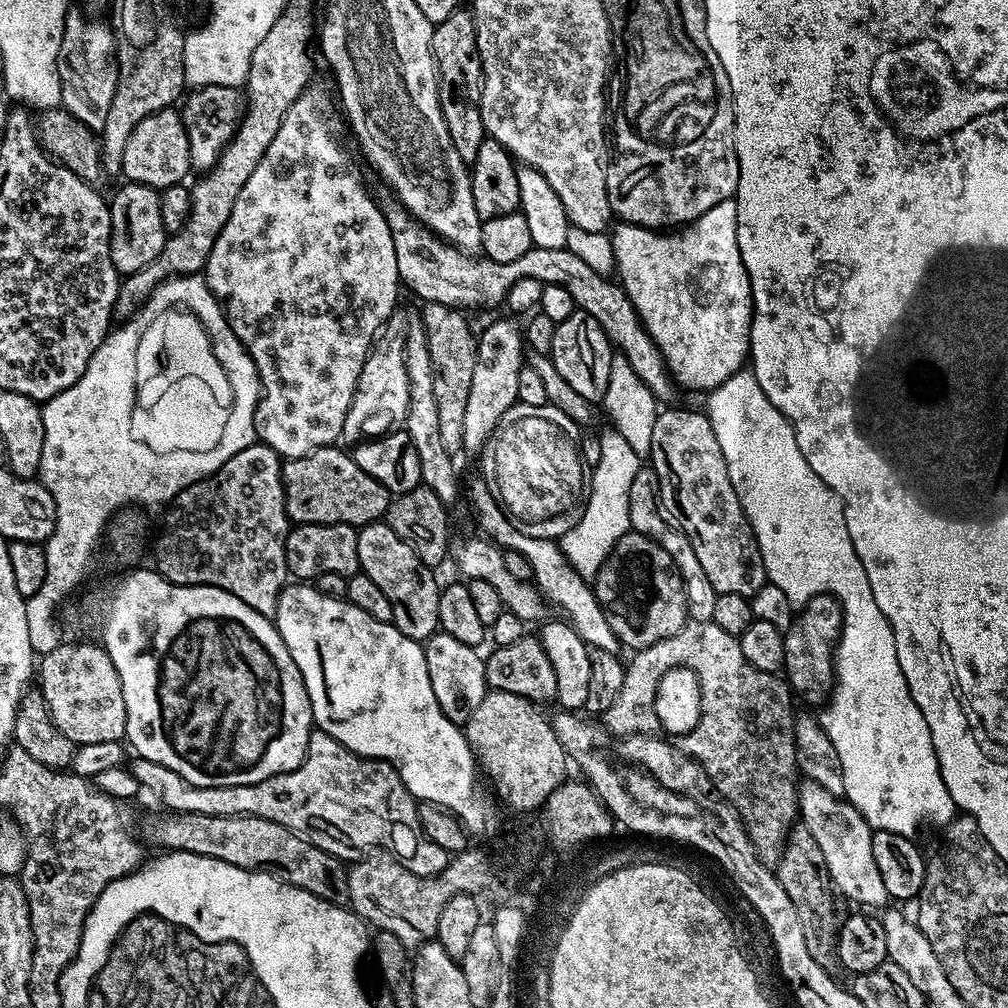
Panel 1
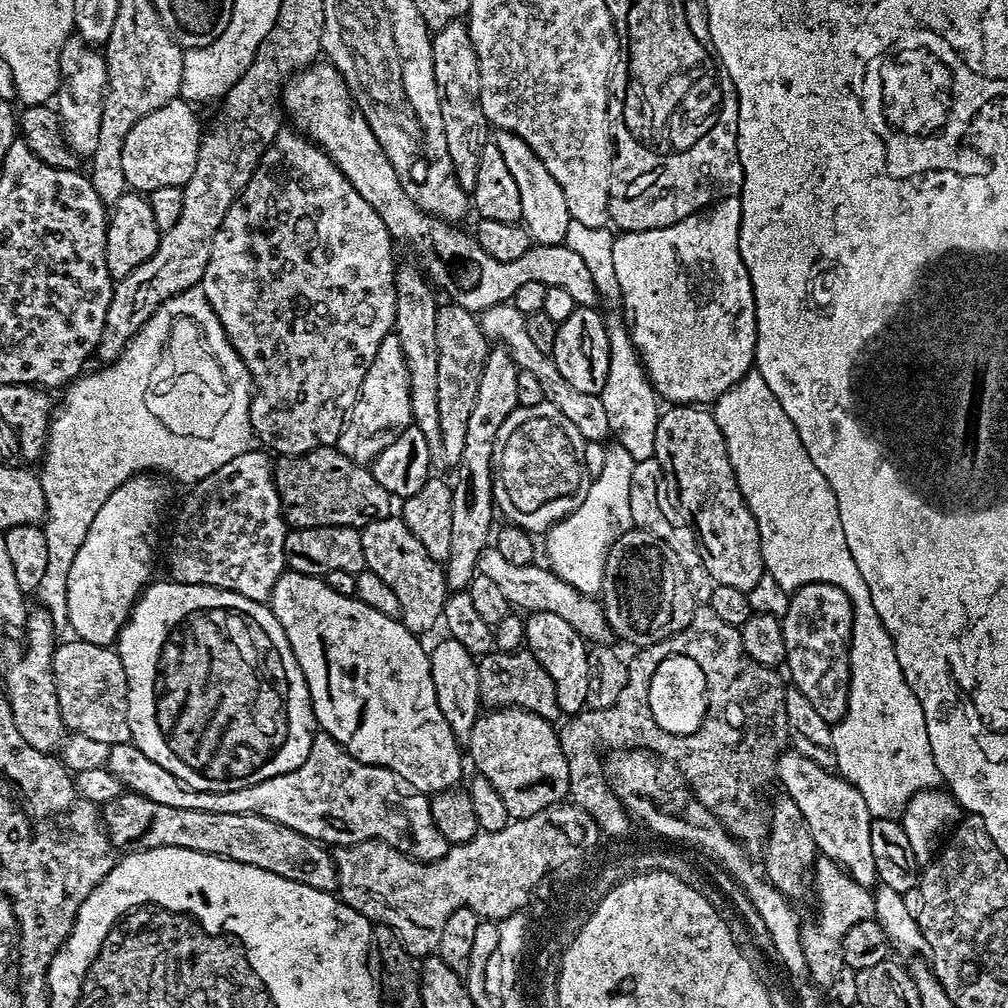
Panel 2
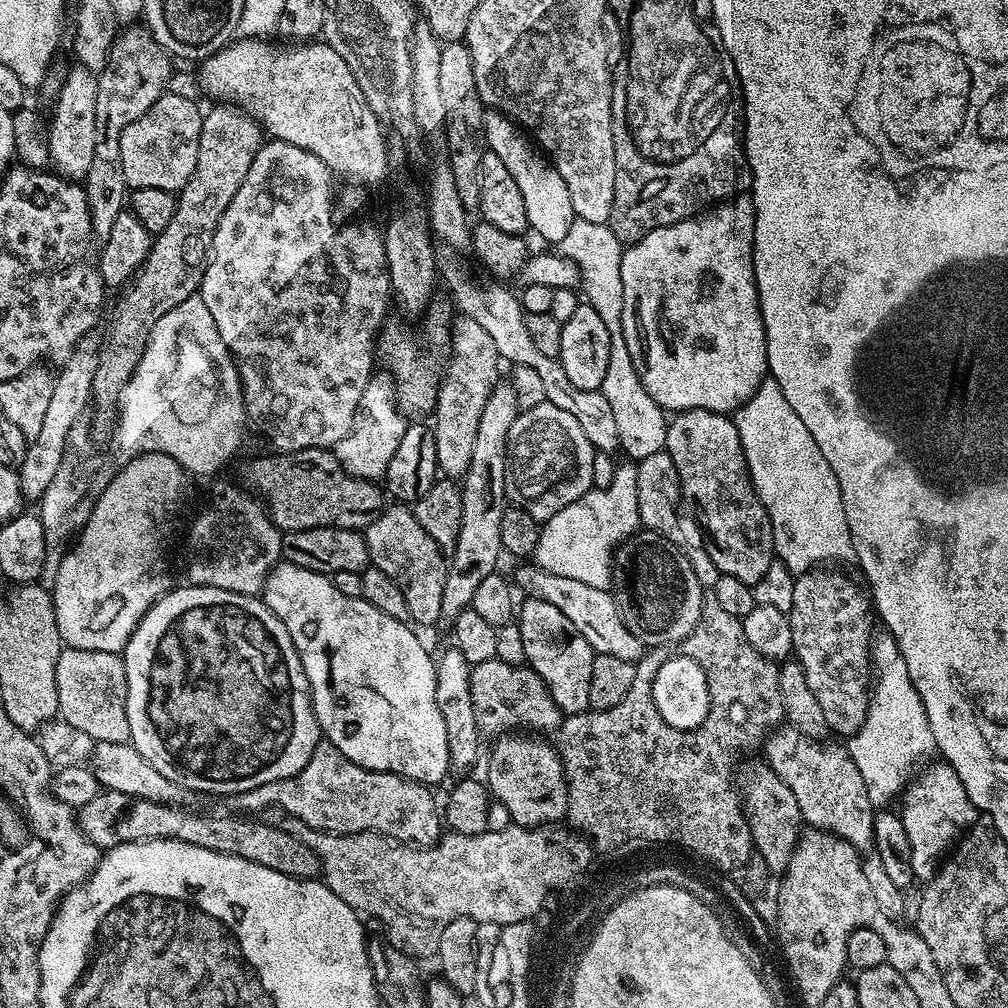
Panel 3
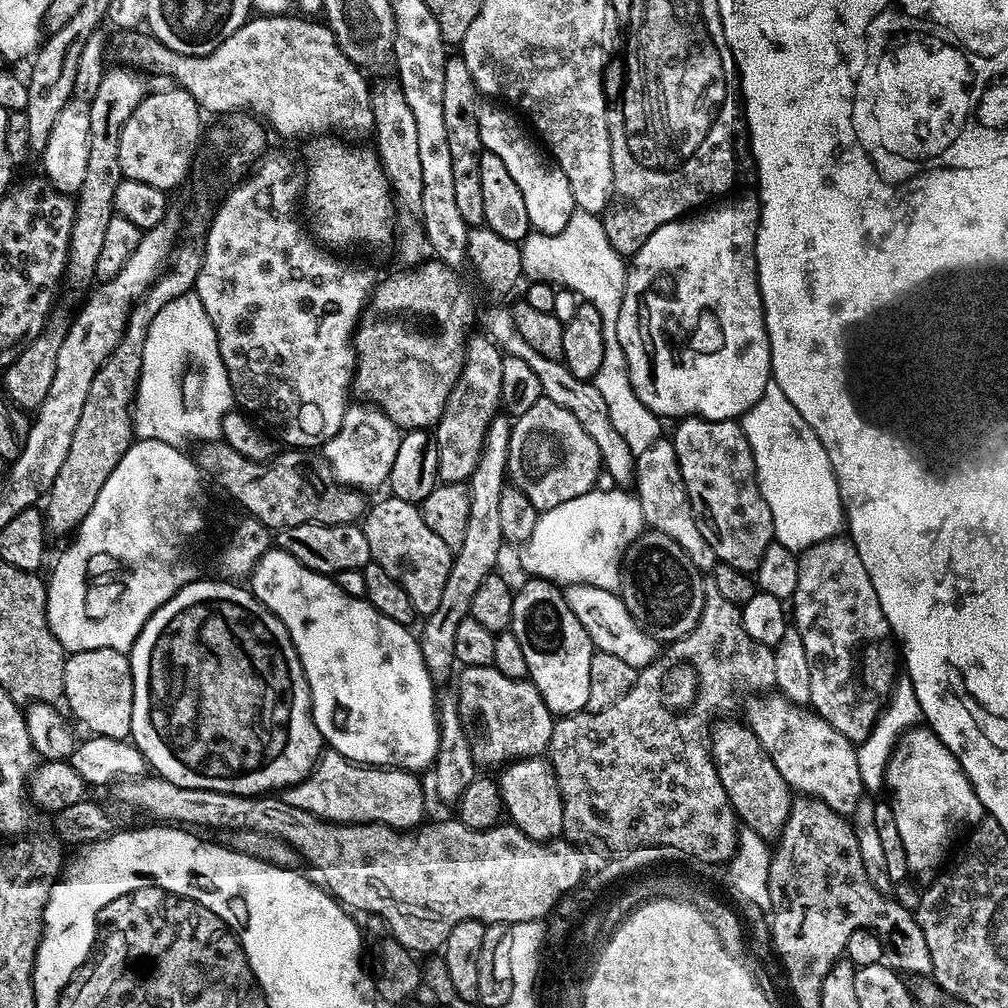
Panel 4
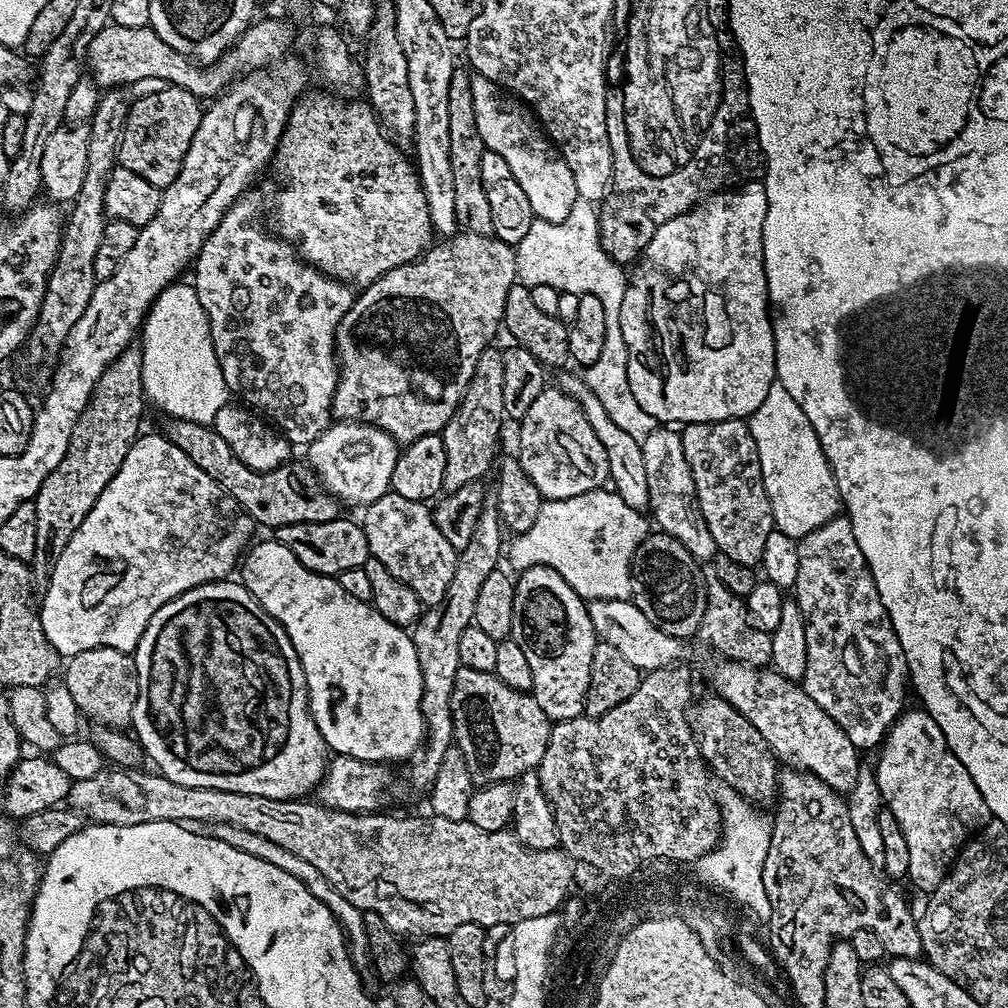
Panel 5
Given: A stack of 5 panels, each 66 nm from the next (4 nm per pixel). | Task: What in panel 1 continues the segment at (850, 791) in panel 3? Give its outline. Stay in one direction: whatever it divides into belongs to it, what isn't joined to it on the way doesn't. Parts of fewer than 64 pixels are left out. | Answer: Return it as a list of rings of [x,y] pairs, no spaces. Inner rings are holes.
[[[804,780],[799,785],[800,797],[799,819],[806,830],[818,842],[818,850],[822,850],[822,858],[826,858],[828,879],[848,900],[856,904],[865,904],[868,908],[883,909],[889,903],[890,897],[882,882],[882,874],[878,874],[878,866],[874,862],[874,846],[872,833],[874,831],[858,814],[858,810],[847,800],[830,794],[830,790],[822,790],[812,780]]]

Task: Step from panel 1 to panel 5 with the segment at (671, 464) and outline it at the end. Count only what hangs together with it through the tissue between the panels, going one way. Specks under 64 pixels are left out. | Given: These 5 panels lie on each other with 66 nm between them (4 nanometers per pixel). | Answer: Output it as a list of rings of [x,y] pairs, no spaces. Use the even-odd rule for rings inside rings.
[[[723,420],[717,424],[685,424],[680,432],[682,448],[686,450],[686,462],[690,462],[690,474],[694,474],[694,490],[700,503],[710,534],[714,534],[719,555],[734,558],[736,562],[760,564],[762,550],[766,550],[766,538],[774,530],[772,507],[762,482],[762,466],[758,462],[758,450],[744,420]]]

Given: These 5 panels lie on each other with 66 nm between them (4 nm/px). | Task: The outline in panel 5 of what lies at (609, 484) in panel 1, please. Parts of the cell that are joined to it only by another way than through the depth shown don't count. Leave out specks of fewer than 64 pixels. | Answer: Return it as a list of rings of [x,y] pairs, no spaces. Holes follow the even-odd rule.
[[[599,490],[578,494],[565,500],[550,500],[545,502],[534,526],[530,530],[519,533],[516,540],[506,552],[506,560],[516,567],[516,570],[546,566],[558,574],[570,587],[583,598],[590,600],[632,600],[632,560],[636,557],[638,546],[650,535],[650,524],[643,520],[641,513],[635,508],[626,506],[619,494],[606,494]]]

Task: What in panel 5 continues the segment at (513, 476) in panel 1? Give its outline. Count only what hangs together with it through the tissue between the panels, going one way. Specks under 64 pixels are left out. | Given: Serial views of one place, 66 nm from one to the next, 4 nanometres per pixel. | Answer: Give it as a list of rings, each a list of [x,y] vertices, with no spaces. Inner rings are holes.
[[[545,386],[542,394],[534,398],[530,410],[526,410],[523,420],[519,421],[520,453],[518,459],[522,470],[538,486],[545,501],[565,500],[578,494],[595,492],[608,477],[608,459],[598,434],[590,426],[580,403],[565,396],[556,386]],[[564,440],[581,448],[588,456],[564,456]]]

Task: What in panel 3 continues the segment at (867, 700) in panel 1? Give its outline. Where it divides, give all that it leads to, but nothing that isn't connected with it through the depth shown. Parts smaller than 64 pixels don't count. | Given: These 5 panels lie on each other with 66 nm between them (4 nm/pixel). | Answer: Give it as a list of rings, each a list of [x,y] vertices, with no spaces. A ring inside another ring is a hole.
[[[771,378],[761,380],[756,392],[736,409],[734,419],[748,463],[748,473],[756,487],[756,497],[762,502],[772,527],[775,559],[793,574],[806,572],[829,562],[840,562],[836,560],[851,561],[854,556],[852,535],[846,522],[846,510],[842,506],[842,490],[838,486],[838,478],[834,478],[830,462],[822,458],[822,450],[818,450],[818,442],[814,442],[810,430],[806,430],[802,418],[798,418],[798,414],[794,414],[790,407],[790,402],[786,402],[778,382]],[[884,630],[870,644],[870,695],[868,697],[868,713],[865,714],[864,725],[856,735],[847,741],[848,757],[858,766],[858,774],[862,774],[862,782],[866,782],[866,794],[874,806],[888,806],[892,799],[903,793],[912,767],[919,760],[927,761],[928,755],[936,752],[934,734],[930,730],[930,718],[926,718],[926,710],[922,706],[922,698],[918,698],[918,690],[914,690],[914,682],[910,682],[910,670],[906,670],[906,658],[902,658],[898,642],[892,633]]]

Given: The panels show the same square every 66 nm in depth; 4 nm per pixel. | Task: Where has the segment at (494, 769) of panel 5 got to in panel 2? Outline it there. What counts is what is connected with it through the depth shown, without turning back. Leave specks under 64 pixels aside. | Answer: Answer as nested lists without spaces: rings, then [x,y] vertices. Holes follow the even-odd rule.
[[[527,650],[519,652],[490,651],[479,657],[478,686],[480,687],[480,702],[485,709],[494,708],[525,708],[528,712],[538,714],[543,720],[553,722],[561,719],[562,713],[558,706],[558,694],[554,694],[554,682],[546,670]]]

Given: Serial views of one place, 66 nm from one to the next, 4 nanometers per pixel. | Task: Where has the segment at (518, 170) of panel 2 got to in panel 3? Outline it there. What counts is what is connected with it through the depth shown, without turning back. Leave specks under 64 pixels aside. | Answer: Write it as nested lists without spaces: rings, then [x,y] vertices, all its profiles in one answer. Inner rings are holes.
[[[485,111],[484,142],[487,151],[498,154],[506,170],[510,170],[514,182],[518,182],[518,190],[522,190],[522,199],[526,202],[529,229],[533,233],[536,231],[542,239],[549,240],[552,243],[549,245],[559,245],[566,237],[566,232],[570,230],[573,220],[576,219],[574,206],[570,206],[570,190],[566,190],[566,182],[562,182],[562,174],[558,174],[556,167],[541,155],[537,145],[526,135],[525,129],[503,112]]]

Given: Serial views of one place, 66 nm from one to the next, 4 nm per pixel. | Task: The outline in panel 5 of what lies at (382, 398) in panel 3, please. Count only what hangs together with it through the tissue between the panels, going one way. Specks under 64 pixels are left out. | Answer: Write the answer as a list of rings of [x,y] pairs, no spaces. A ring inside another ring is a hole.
[[[333,423],[313,444],[307,445],[307,463],[337,501],[367,506],[390,491],[398,445],[390,434],[372,424]]]

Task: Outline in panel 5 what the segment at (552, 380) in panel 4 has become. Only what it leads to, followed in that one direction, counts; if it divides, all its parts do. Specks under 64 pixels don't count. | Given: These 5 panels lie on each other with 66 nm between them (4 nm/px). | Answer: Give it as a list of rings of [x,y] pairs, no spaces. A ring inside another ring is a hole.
[[[575,372],[559,373],[560,381],[558,387],[565,396],[571,396],[572,399],[580,403],[580,409],[586,414],[586,418],[590,422],[590,426],[594,430],[594,434],[598,434],[598,442],[602,442],[602,450],[606,450],[606,458],[608,459],[608,476],[615,479],[615,484],[618,485],[619,496],[622,502],[626,502],[626,506],[637,510],[648,508],[648,486],[646,484],[646,465],[642,459],[642,443],[630,438],[625,431],[621,429],[606,414],[606,409],[599,402],[598,397],[590,390],[590,386],[586,384],[580,374]]]

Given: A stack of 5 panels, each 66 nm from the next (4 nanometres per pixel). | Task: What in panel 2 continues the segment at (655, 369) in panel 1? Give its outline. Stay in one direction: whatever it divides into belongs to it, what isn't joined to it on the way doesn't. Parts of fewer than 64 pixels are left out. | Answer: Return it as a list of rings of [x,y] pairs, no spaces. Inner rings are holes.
[[[313,62],[307,68],[295,73],[283,85],[282,108],[287,119],[289,116],[297,124],[293,125],[312,143],[317,144],[340,167],[342,174],[350,182],[350,186],[354,186],[354,190],[358,190],[358,194],[362,194],[362,198],[366,198],[366,202],[370,202],[370,206],[374,206],[374,214],[378,214],[378,218],[382,218],[382,222],[386,222],[386,230],[392,236],[393,241],[397,245],[405,244],[408,247],[409,254],[413,256],[409,257],[414,261],[416,267],[443,295],[444,292],[448,295],[445,297],[451,303],[479,314],[495,304],[509,303],[512,296],[518,294],[518,289],[526,282],[542,282],[547,288],[566,290],[570,293],[570,298],[574,298],[574,302],[581,308],[596,308],[601,303],[602,299],[598,289],[595,288],[589,267],[582,260],[582,256],[568,248],[566,243],[533,243],[532,247],[526,250],[526,254],[522,254],[522,258],[514,258],[511,262],[498,262],[498,258],[490,258],[490,254],[486,254],[486,250],[482,250],[475,235],[468,233],[467,236],[466,233],[459,232],[456,229],[459,227],[453,226],[449,221],[421,210],[414,202],[414,198],[410,198],[410,194],[406,194],[406,190],[402,190],[402,182],[398,182],[398,174],[394,174],[394,166],[390,166],[390,158],[386,158],[382,146],[378,146],[374,132],[370,130],[362,110],[358,110],[342,74],[333,64]]]

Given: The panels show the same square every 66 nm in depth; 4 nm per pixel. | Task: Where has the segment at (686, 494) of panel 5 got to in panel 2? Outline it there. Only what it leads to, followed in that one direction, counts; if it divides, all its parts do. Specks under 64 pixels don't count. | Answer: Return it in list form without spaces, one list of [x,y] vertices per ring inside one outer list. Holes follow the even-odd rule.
[[[655,458],[636,462],[634,474],[630,477],[630,514],[632,515],[632,522],[639,531],[654,534],[659,540],[666,542],[666,546],[670,546],[670,550],[674,550],[674,554],[678,554],[682,566],[686,566],[688,581],[694,590],[697,601],[707,602],[714,590],[716,581],[713,580],[710,570],[706,570],[706,566],[702,562],[701,547],[695,531],[687,523],[685,523],[686,525],[676,524],[676,516],[672,513],[672,504],[668,501],[670,484],[669,481],[668,484],[664,481],[664,472],[666,476],[665,465]]]

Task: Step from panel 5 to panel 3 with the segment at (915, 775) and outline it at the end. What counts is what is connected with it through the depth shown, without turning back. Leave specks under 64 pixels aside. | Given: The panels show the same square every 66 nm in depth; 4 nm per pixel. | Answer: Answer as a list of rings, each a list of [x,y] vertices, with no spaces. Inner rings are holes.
[[[946,763],[931,764],[927,765],[929,768],[917,780],[916,777],[909,779],[898,807],[900,821],[906,826],[906,838],[910,838],[912,874],[920,882],[927,882],[936,875],[937,861],[978,820],[976,807],[970,802],[958,774],[954,774],[952,767]]]

